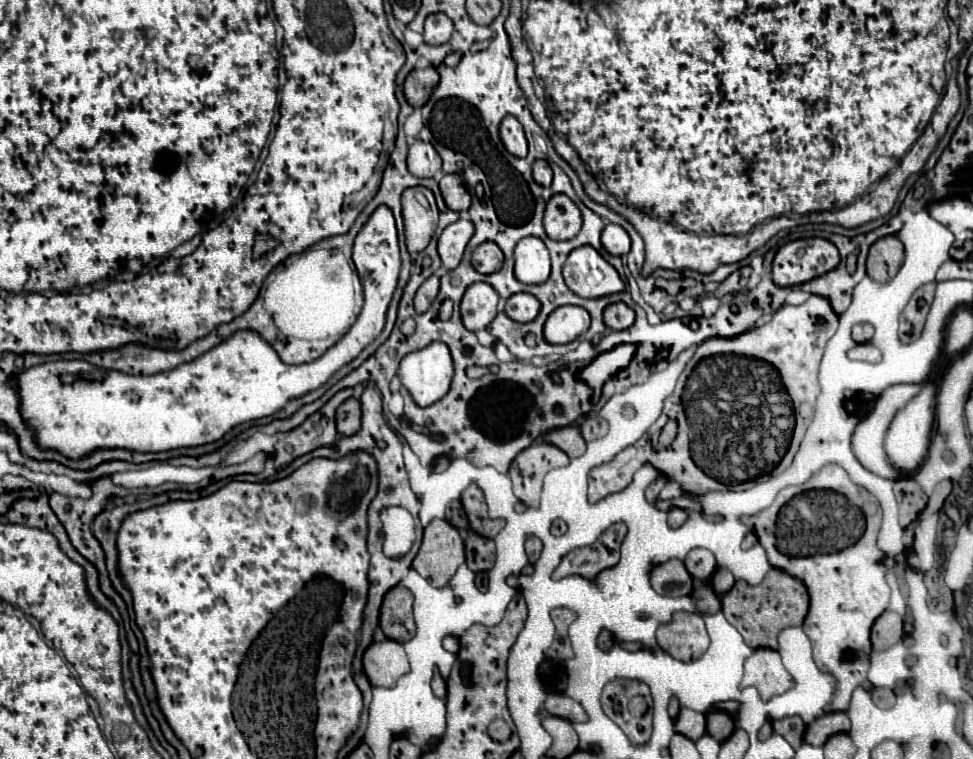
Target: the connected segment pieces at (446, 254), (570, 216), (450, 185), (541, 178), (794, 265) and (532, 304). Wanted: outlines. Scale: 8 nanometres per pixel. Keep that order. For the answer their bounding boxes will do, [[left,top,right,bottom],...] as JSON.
[[439,221,473,271],[543,195,581,239],[439,175,471,211],[533,161,553,187],[773,237,839,287],[505,293,541,323]]

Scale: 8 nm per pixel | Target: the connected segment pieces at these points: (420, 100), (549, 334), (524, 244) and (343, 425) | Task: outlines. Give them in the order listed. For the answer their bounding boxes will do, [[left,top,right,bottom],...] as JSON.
[[403,67,439,107],[543,305,589,345],[515,237,551,285],[337,399,361,435]]

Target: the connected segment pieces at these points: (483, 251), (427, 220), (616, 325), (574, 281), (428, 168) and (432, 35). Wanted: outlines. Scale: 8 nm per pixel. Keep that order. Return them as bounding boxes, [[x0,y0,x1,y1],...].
[[473,241,503,273],[403,189,435,253],[603,301,635,329],[563,247,625,297],[407,139,441,177],[425,13,453,45]]

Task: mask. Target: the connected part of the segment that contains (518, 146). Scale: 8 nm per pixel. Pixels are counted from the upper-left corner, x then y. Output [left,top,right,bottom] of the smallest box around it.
[499,115,527,157]

